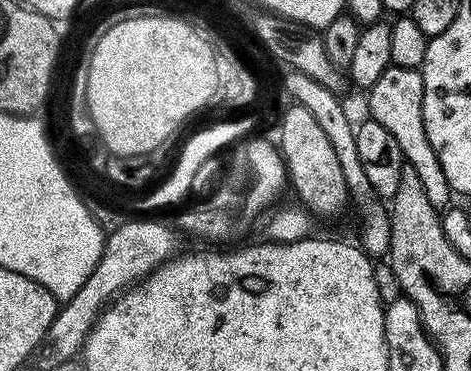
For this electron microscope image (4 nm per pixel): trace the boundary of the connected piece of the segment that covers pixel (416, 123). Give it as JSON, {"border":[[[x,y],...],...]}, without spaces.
{"border":[[[391,64],[379,76],[379,80],[375,80],[375,84],[368,87],[367,94],[368,117],[383,124],[383,128],[387,128],[391,136],[395,136],[407,165],[415,168],[415,173],[427,192],[427,200],[431,200],[437,211],[444,211],[450,205],[451,191],[447,184],[447,176],[443,176],[439,156],[435,156],[435,148],[431,148],[431,140],[427,140],[427,132],[423,128],[423,76],[420,69],[412,70]]]}

